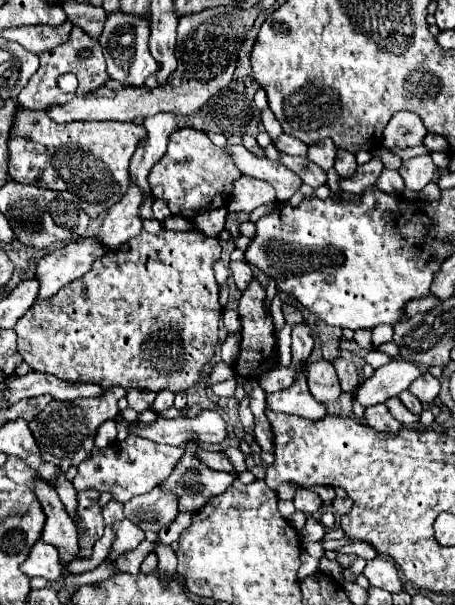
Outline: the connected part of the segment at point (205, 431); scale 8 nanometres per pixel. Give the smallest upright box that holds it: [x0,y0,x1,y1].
[129,410,227,446]

